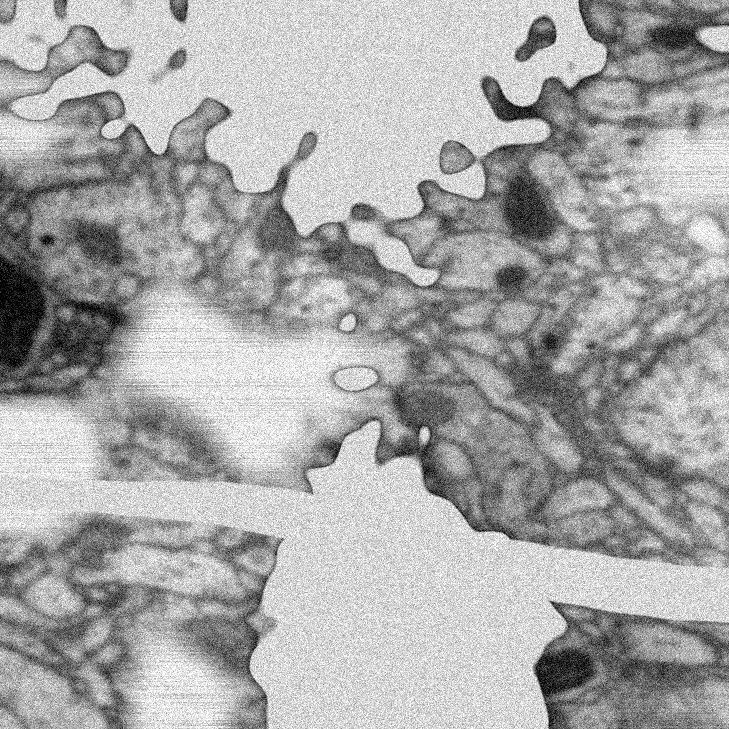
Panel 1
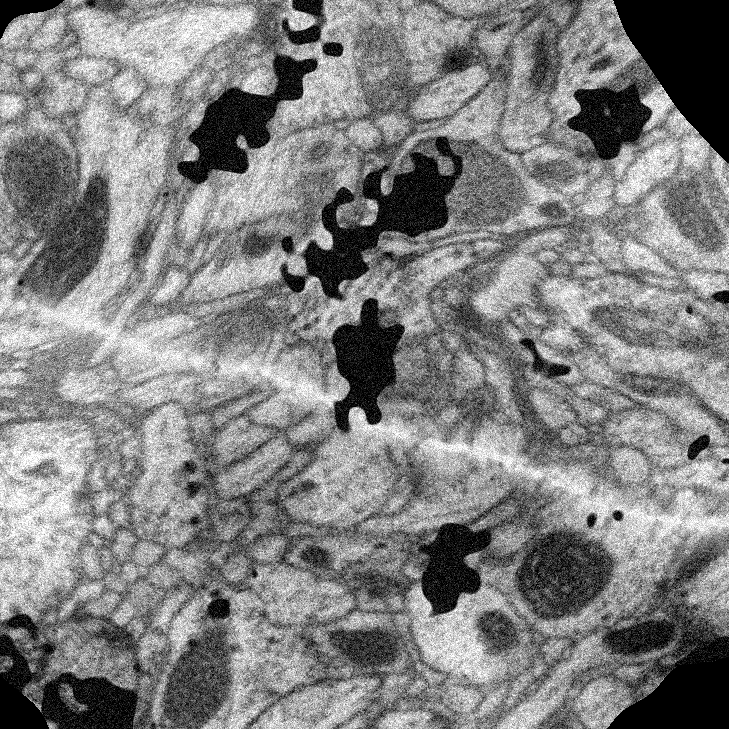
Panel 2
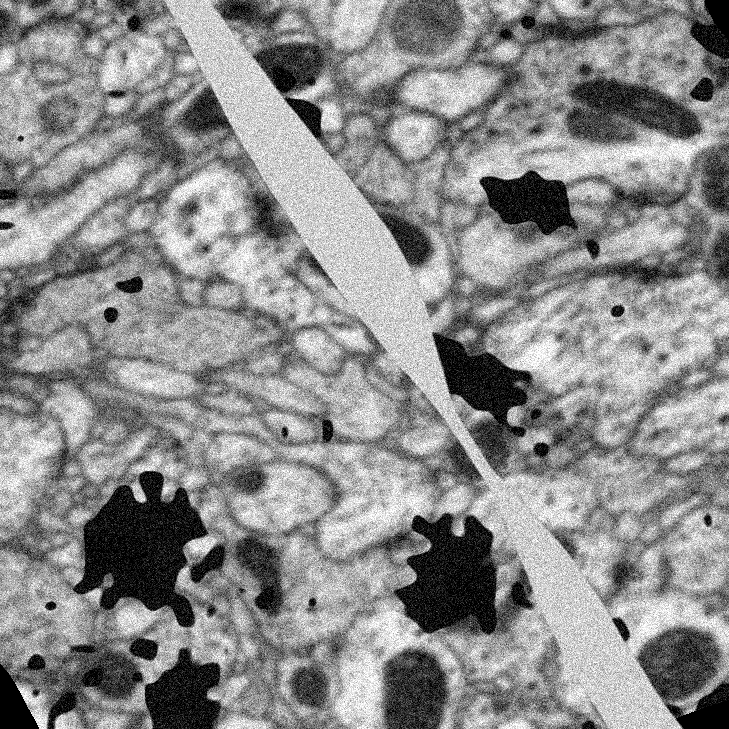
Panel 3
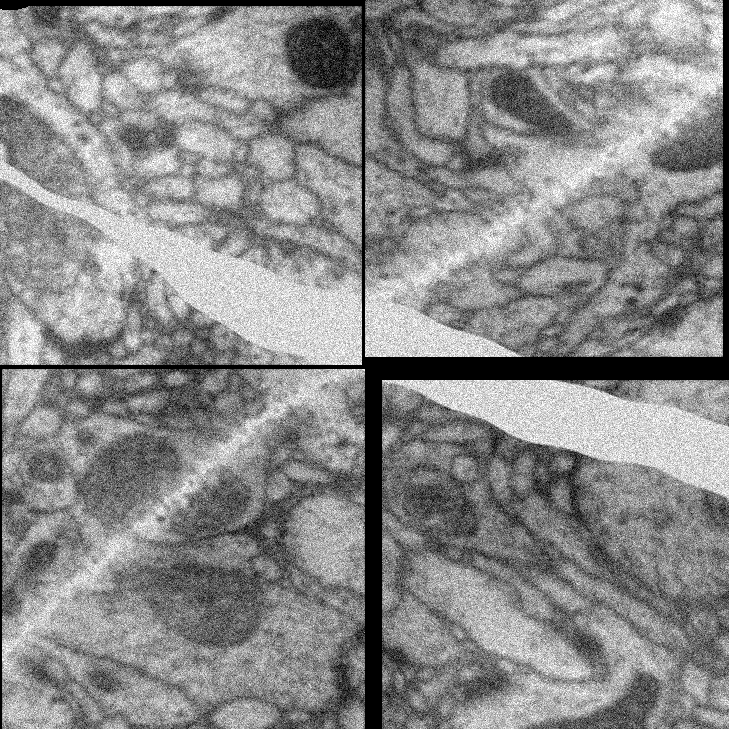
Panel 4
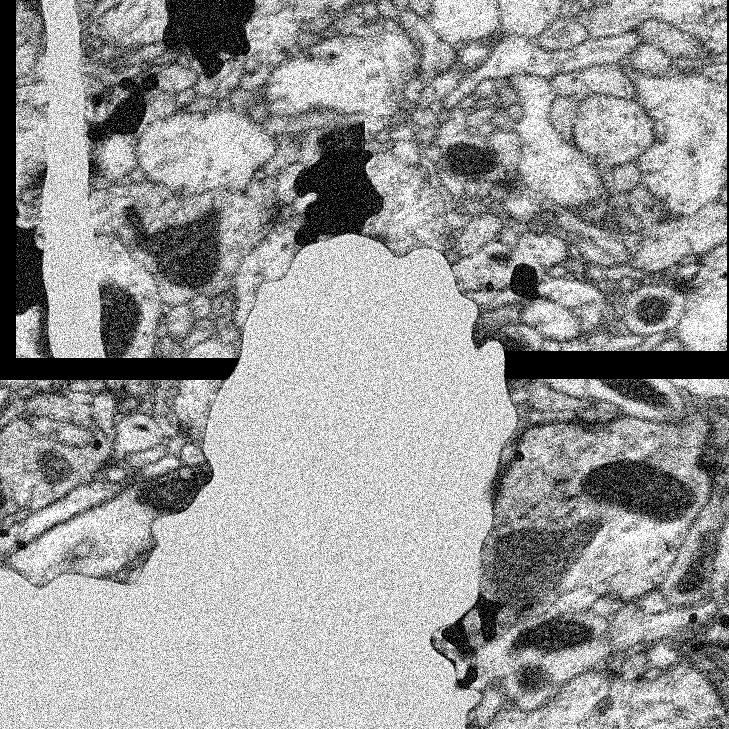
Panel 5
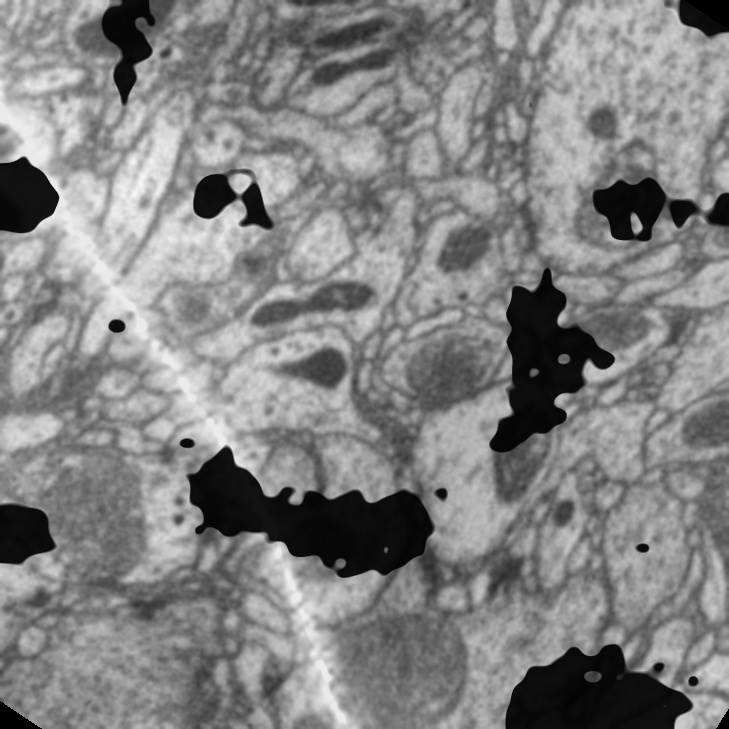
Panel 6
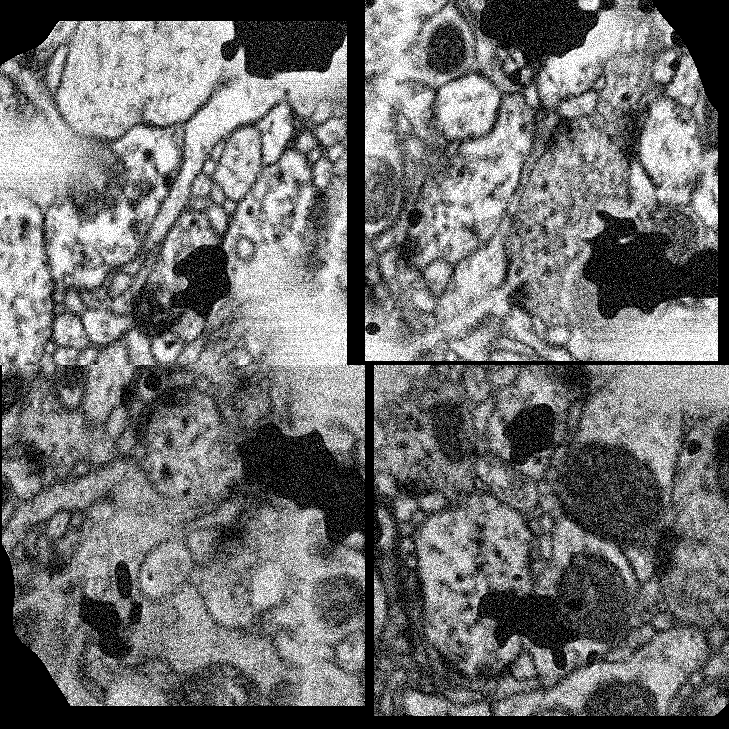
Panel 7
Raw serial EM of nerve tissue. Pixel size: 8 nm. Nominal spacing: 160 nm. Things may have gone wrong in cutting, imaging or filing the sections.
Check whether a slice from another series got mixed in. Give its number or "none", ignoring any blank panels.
7

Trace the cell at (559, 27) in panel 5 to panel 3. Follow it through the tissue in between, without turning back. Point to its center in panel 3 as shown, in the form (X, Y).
(231, 402)

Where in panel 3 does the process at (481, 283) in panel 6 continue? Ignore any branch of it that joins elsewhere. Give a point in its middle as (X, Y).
(229, 451)

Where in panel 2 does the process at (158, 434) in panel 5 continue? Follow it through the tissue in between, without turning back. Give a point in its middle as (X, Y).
(58, 92)

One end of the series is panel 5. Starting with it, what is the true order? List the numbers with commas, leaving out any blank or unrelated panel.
5, 3, 1, 2, 4, 6

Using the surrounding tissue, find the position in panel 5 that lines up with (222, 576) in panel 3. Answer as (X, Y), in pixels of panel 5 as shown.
(566, 192)

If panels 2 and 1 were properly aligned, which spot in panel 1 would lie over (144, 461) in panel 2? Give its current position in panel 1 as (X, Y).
(577, 361)

